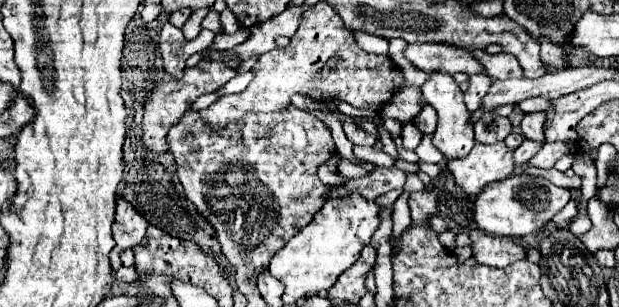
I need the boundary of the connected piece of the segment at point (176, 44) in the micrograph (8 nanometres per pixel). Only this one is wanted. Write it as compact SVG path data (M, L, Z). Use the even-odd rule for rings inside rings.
M167 21L161 29L161 57L163 57L165 71L173 79L181 79L183 69L185 69L185 61L193 53L207 49L213 43L213 39L215 39L215 33L203 29L193 41L187 41L183 37L181 29L177 29L175 25L171 25Z

